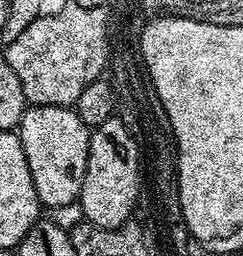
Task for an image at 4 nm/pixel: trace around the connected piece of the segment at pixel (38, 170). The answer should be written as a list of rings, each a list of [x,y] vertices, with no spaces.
[[[38,104],[26,107],[21,115],[19,135],[23,154],[27,158],[27,166],[31,170],[31,182],[35,182],[35,194],[39,202],[46,208],[65,208],[68,204],[76,205],[81,195],[83,178],[87,170],[89,157],[90,129],[77,117],[72,107],[60,108],[59,106],[39,106]]]

